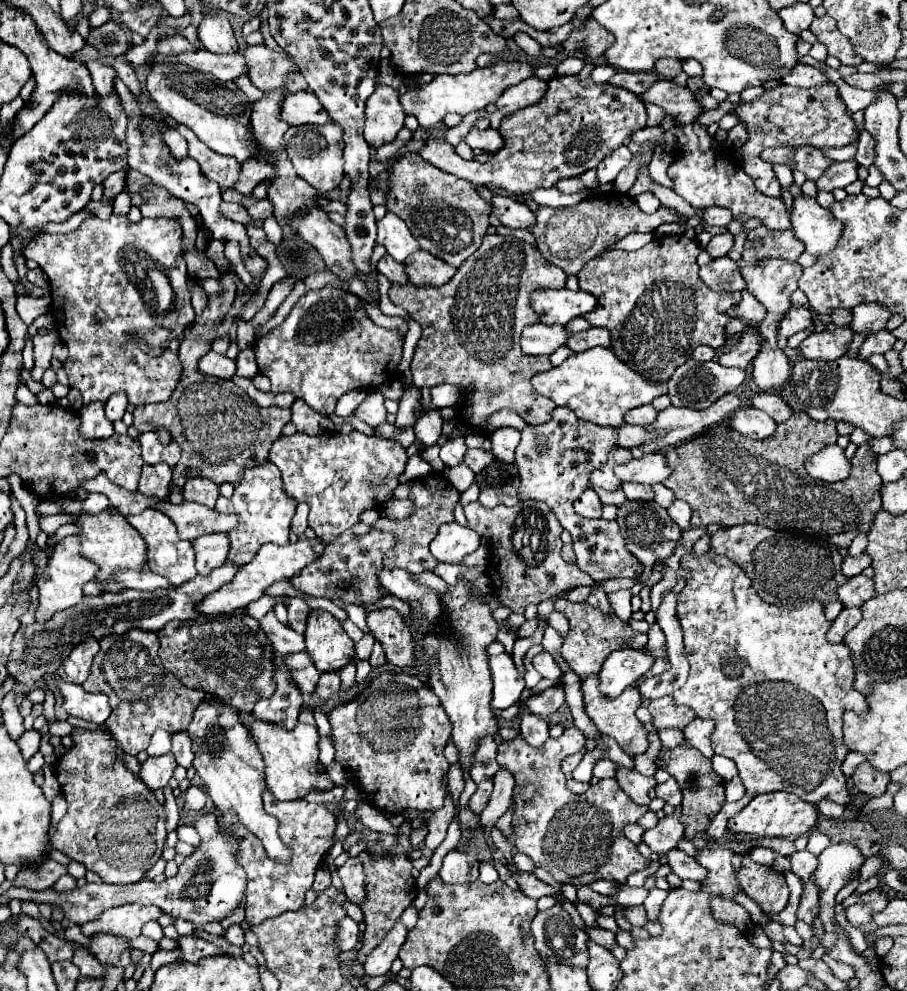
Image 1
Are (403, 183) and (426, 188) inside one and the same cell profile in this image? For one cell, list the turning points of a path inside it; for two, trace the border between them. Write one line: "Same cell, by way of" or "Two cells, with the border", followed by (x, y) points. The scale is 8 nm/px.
Same cell, by way of (414, 185)

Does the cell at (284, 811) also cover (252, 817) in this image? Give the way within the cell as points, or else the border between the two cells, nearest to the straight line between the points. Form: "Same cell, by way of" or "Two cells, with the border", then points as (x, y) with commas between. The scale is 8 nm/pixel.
Two cells, with the border (288, 866), (292, 859), (292, 851), (284, 845), (280, 838), (279, 821), (277, 821), (277, 818), (264, 810), (263, 793), (267, 789)

